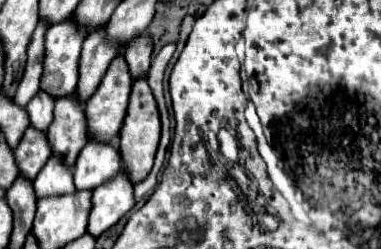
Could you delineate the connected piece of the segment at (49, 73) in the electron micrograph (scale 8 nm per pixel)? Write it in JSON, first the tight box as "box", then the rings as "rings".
{"box":[41,18,85,98],"rings":[[[73,18],[47,30],[41,90],[53,94],[55,98],[75,92],[83,40],[85,30],[77,30]]]}

